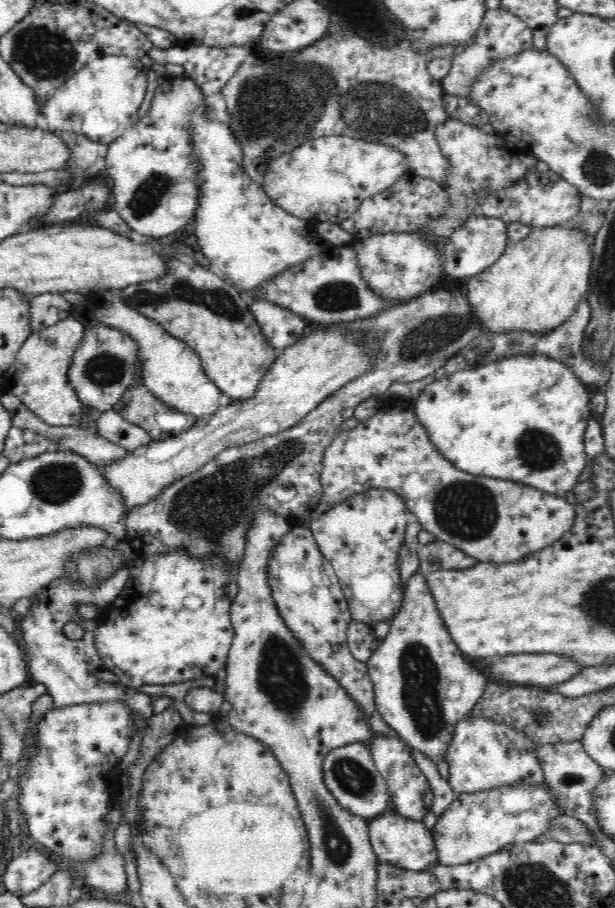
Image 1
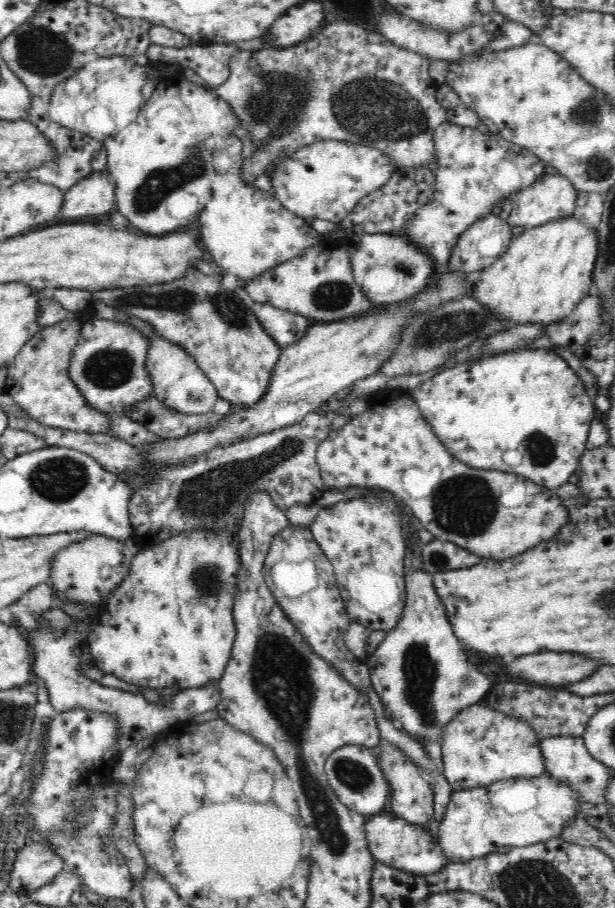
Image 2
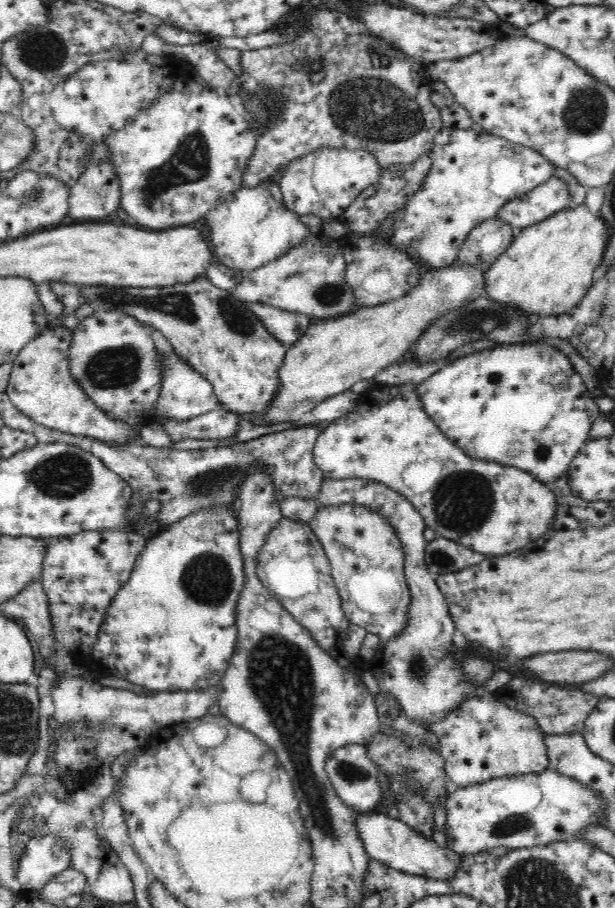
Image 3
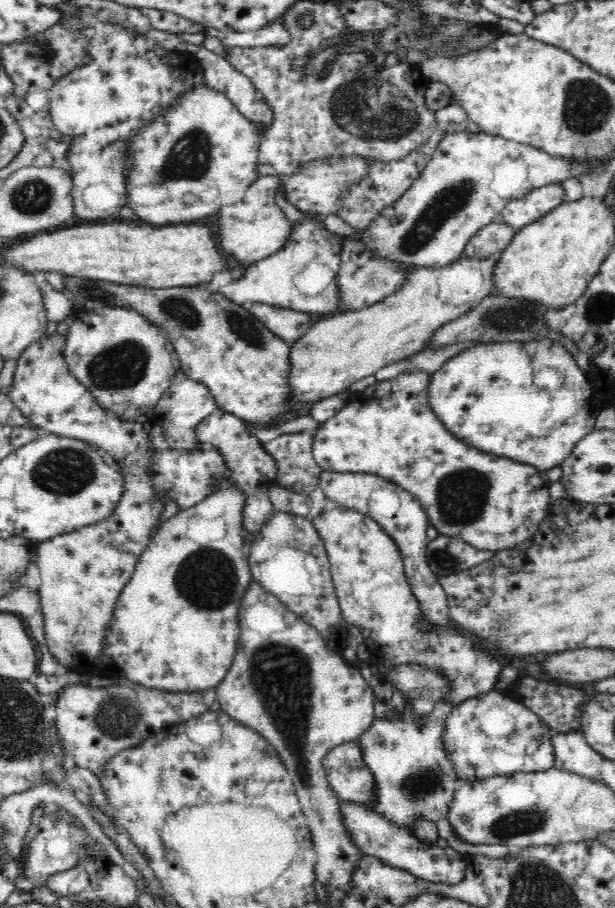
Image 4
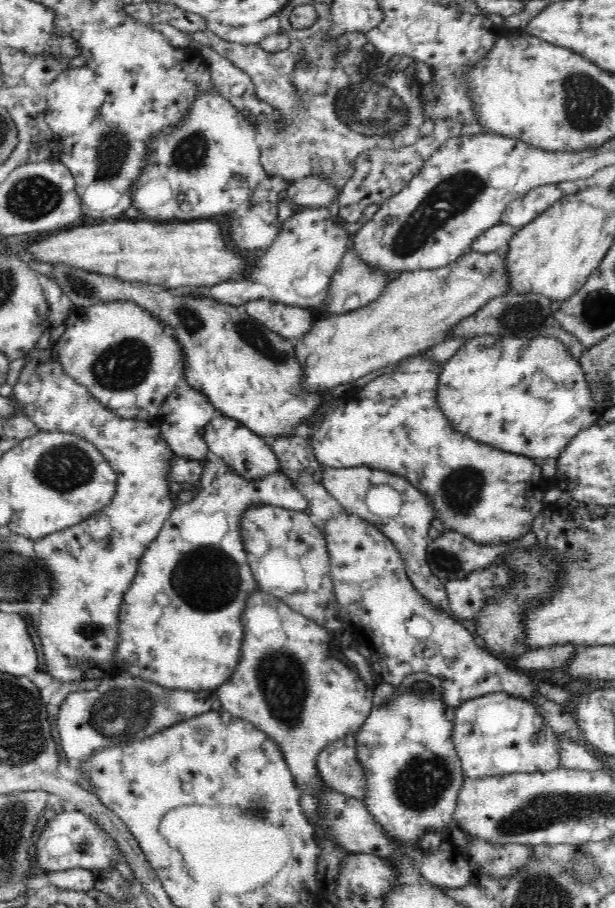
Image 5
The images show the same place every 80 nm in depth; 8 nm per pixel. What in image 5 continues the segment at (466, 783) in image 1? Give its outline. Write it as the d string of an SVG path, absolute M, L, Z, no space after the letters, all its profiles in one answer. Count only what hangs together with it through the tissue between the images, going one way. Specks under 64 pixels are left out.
M505 692L479 696L455 707L452 740L465 777L548 772L559 767L559 736L530 700Z

